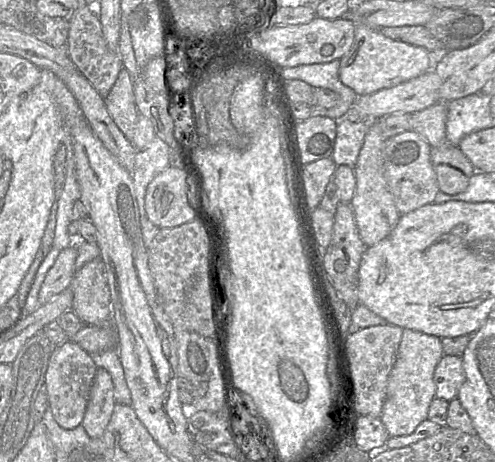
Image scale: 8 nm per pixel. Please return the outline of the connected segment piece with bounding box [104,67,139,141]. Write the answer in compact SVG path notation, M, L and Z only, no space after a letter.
M122 67L116 82L104 98L114 122L130 141L139 112L131 77L126 68Z

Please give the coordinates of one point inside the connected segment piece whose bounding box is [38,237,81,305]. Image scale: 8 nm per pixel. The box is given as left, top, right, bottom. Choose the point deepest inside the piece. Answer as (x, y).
(59, 277)

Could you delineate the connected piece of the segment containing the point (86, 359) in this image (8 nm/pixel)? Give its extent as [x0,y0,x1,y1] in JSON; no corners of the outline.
[45,340,98,430]

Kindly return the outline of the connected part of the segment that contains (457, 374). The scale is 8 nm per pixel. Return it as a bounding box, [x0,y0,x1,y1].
[433,354,464,401]

